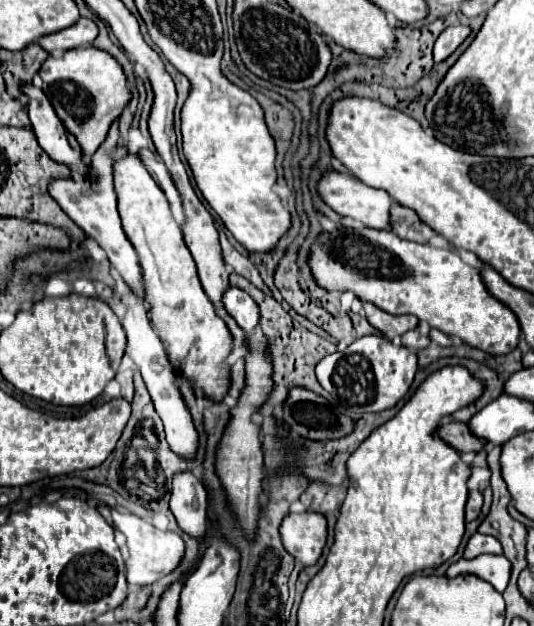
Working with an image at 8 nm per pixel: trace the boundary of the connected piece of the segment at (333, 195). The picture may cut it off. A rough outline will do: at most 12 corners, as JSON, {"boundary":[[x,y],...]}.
{"boundary":[[325,170],[319,198],[339,216],[389,226],[391,196]]}

